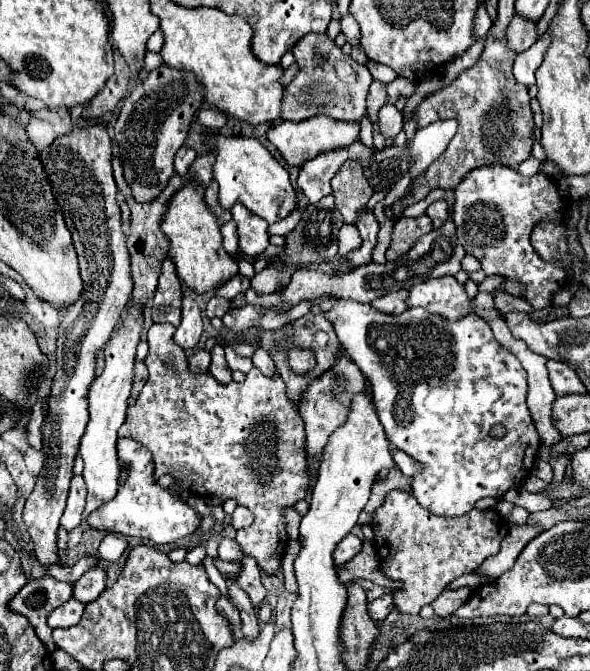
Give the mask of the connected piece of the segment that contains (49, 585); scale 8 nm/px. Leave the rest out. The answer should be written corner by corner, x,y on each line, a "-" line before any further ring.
45,574
41,580
29,580
19,594
11,600
11,608
29,618
39,640
45,644
49,652
55,652
57,646
51,638
51,628
47,626
47,616
53,608
61,606
65,600
73,596
73,584
59,582

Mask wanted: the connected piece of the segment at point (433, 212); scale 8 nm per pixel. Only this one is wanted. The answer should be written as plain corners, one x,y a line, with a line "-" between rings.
435,200
427,212
425,212
431,220
433,220
433,228
439,228
443,222
445,222
445,216
447,216
447,202
445,200

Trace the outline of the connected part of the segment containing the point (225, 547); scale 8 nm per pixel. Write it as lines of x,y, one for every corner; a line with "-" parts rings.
223,538
221,546
219,546
219,558
221,560
241,560
243,558
243,550
235,540

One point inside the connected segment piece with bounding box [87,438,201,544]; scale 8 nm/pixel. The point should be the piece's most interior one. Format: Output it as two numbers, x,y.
142,509

